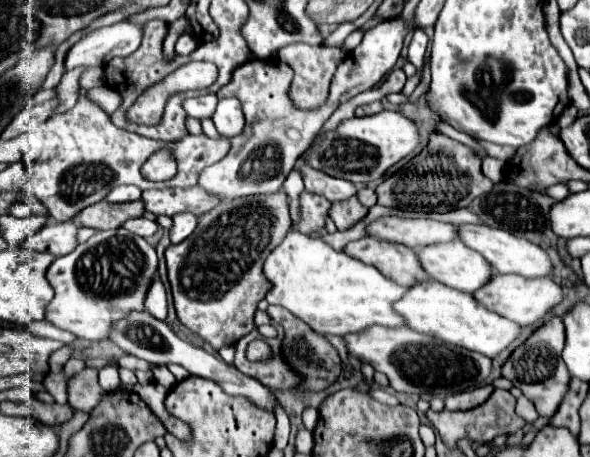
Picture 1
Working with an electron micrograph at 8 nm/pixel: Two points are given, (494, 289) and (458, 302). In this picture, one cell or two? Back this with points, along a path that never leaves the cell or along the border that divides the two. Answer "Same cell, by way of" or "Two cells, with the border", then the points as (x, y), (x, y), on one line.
Two cells, with the border (473, 294), (474, 299), (480, 305), (484, 305), (484, 307), (495, 311), (498, 315), (523, 326)

